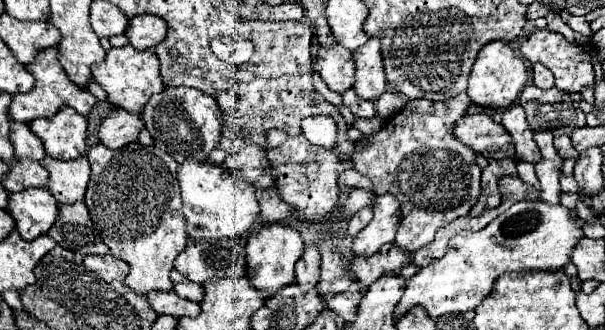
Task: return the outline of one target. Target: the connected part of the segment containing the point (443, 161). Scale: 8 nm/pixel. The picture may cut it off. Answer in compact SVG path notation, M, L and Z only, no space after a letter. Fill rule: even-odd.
M459 93L457 97L445 103L441 101L435 103L427 99L407 101L405 107L393 119L389 119L377 135L365 135L365 145L357 141L355 151L351 155L341 155L341 161L351 163L355 171L371 179L375 195L391 193L397 197L403 211L403 225L399 227L395 243L411 253L421 249L425 243L433 241L437 229L445 227L447 223L451 223L461 215L467 215L481 195L481 187L479 187L481 167L475 163L477 155L471 147L465 147L465 143L461 143L453 135L455 123L465 115L469 105L471 99L467 93Z

